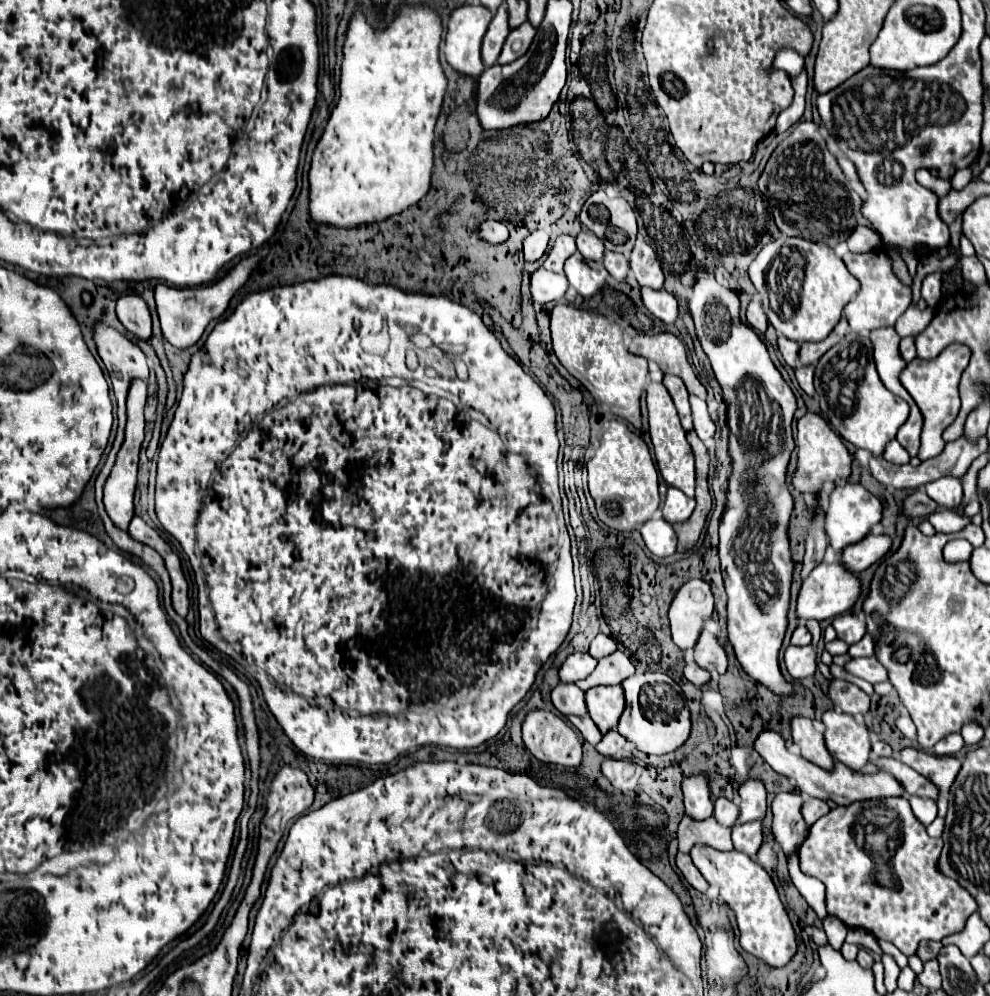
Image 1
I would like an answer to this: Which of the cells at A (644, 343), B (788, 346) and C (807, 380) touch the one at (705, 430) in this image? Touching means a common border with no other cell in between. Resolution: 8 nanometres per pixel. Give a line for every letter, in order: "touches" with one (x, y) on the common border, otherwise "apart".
A: touches (696, 396)
B: apart
C: apart

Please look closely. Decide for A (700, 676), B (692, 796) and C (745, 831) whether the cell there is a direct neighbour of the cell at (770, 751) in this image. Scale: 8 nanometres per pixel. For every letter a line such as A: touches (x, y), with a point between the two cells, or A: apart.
A: apart
B: apart
C: apart

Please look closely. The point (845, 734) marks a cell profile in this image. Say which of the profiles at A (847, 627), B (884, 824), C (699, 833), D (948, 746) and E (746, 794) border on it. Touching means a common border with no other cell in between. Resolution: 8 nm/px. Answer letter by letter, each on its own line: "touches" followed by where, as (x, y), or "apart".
A: apart
B: apart
C: apart
D: apart
E: apart

